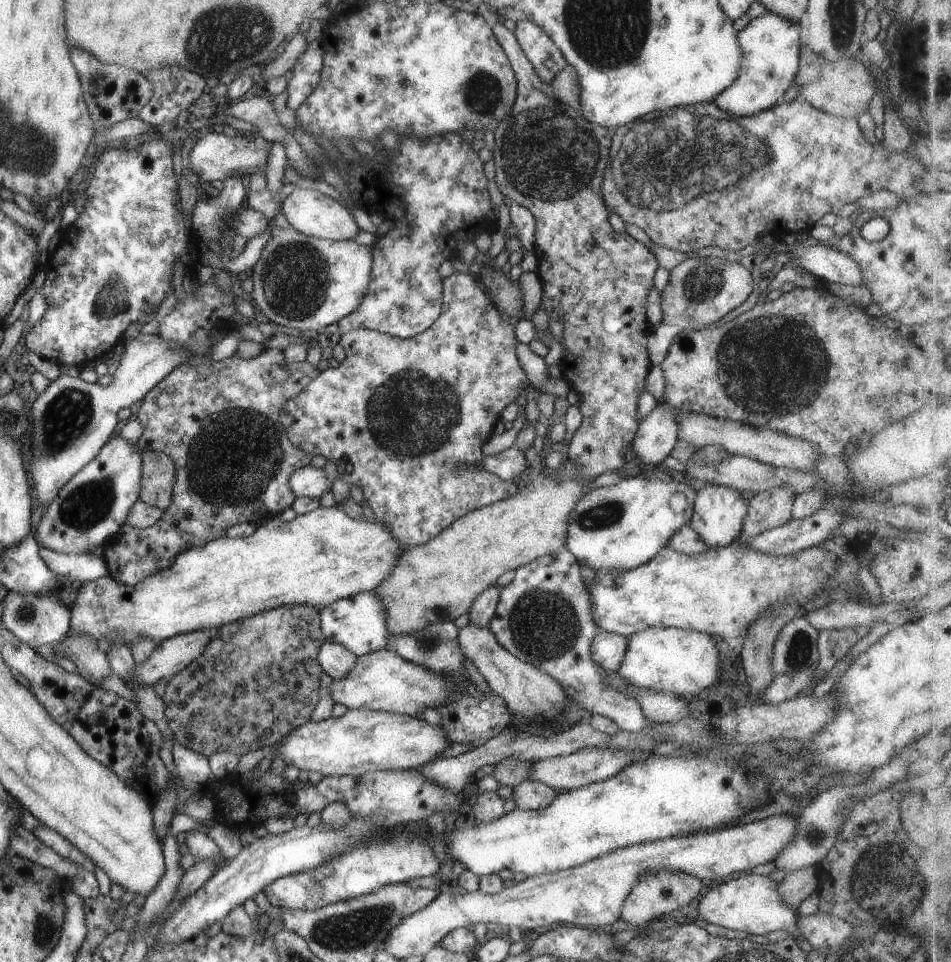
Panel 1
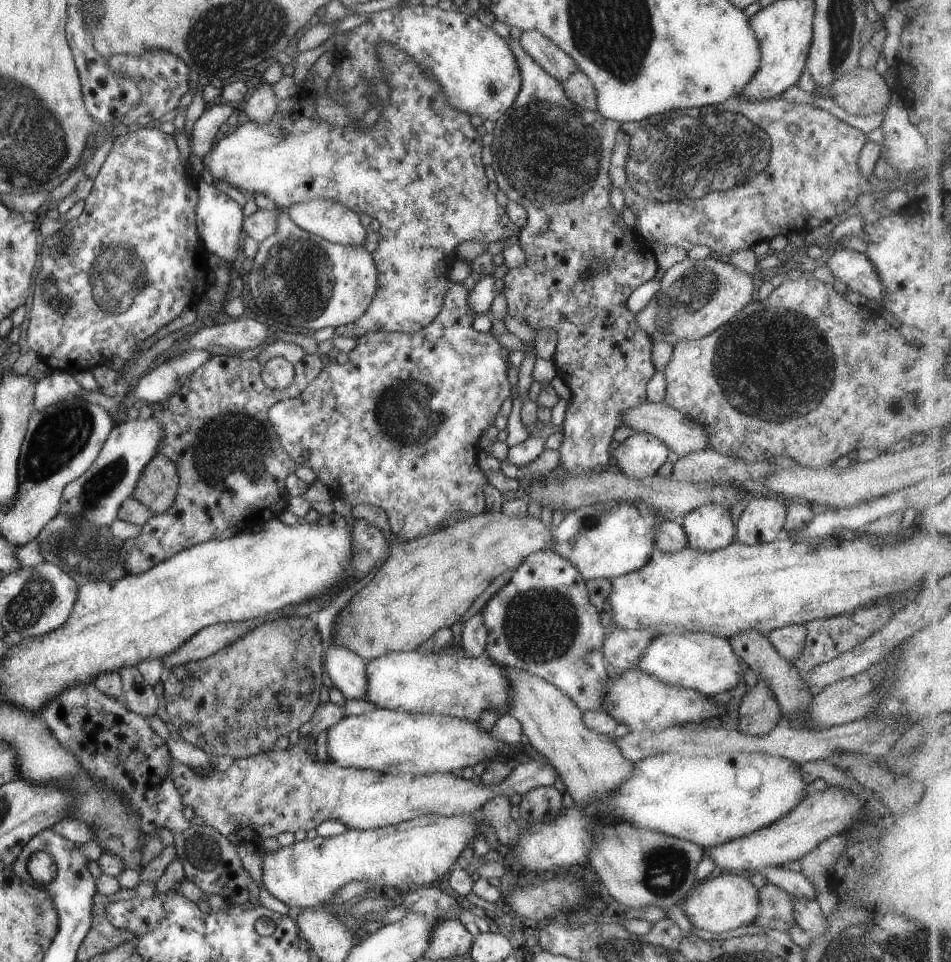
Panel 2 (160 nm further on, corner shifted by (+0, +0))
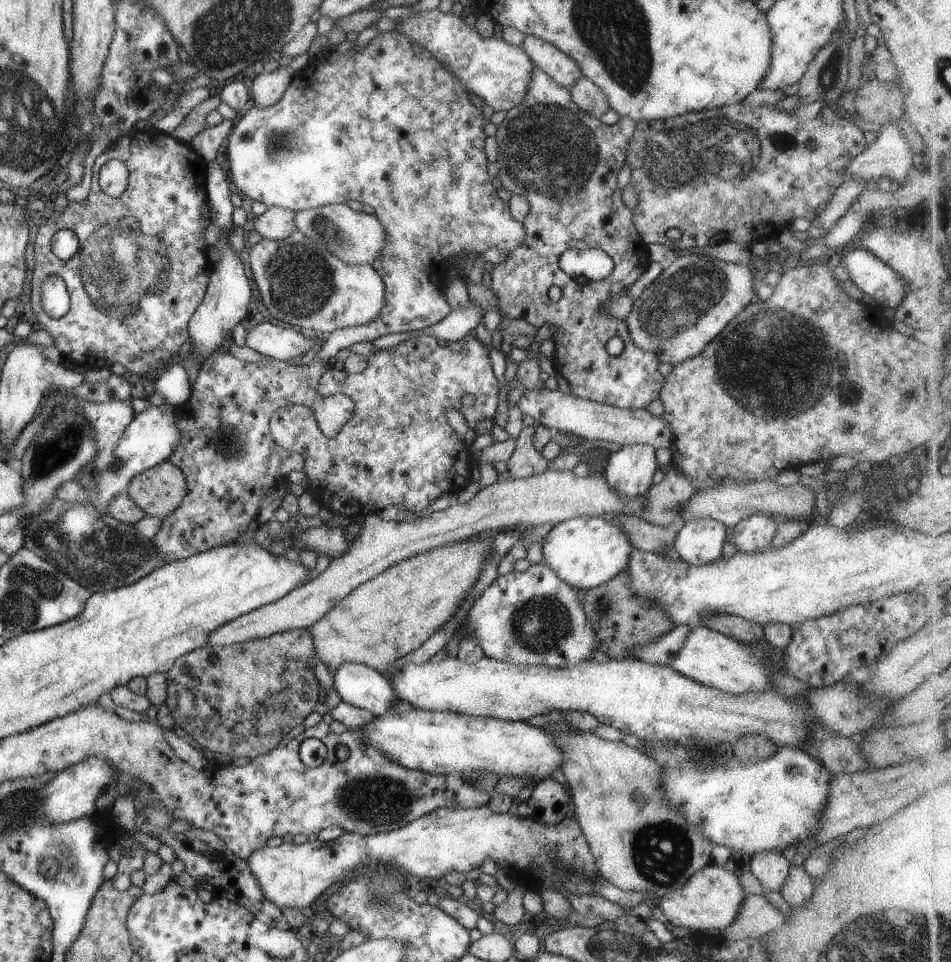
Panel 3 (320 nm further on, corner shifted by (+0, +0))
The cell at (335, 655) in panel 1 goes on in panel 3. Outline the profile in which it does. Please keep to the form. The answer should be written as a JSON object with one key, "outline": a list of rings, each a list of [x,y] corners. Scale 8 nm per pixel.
{"outline":[[[343,663],[333,672],[333,676],[332,687],[337,691],[341,701],[368,710],[375,716],[394,713],[390,708],[397,699],[395,689],[378,670],[357,663]]]}

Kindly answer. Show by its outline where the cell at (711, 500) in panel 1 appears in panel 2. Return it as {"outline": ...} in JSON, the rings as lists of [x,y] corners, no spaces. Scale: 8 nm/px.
{"outline":[[[709,502],[701,504],[679,521],[687,534],[688,548],[693,551],[714,552],[728,546],[735,534],[735,522],[729,508]]]}

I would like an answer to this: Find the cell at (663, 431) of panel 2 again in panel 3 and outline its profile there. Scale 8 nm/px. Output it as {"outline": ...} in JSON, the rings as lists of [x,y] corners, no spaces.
{"outline":[[[544,386],[525,392],[516,403],[520,414],[528,414],[535,424],[544,425],[554,432],[570,433],[586,440],[605,440],[621,445],[648,444],[654,449],[670,448],[673,435],[670,427],[661,417],[653,416],[645,409],[620,409],[565,394],[557,390],[549,390]]]}

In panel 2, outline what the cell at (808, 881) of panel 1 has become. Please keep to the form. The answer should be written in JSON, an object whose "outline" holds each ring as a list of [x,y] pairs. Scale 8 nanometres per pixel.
{"outline":[[[766,884],[759,888],[759,914],[753,924],[767,931],[788,933],[795,924],[793,919],[793,897],[783,892],[779,886]]]}

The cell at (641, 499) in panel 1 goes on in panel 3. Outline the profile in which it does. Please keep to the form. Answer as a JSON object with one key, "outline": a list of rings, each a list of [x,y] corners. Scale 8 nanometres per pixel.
{"outline":[[[581,515],[552,525],[541,541],[541,562],[575,590],[587,590],[625,570],[631,549],[628,534],[622,529],[601,517]]]}

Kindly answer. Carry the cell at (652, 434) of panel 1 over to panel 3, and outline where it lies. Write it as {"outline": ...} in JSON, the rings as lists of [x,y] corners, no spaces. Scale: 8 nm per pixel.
{"outline":[[[648,444],[622,445],[621,450],[611,453],[604,466],[603,477],[606,483],[623,499],[643,495],[651,486],[651,476],[658,468],[655,449]]]}

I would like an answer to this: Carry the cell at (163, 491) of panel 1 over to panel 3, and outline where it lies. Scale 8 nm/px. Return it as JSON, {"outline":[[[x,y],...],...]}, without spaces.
{"outline":[[[169,459],[136,474],[123,492],[148,516],[162,519],[178,507],[187,490],[184,474]]]}

